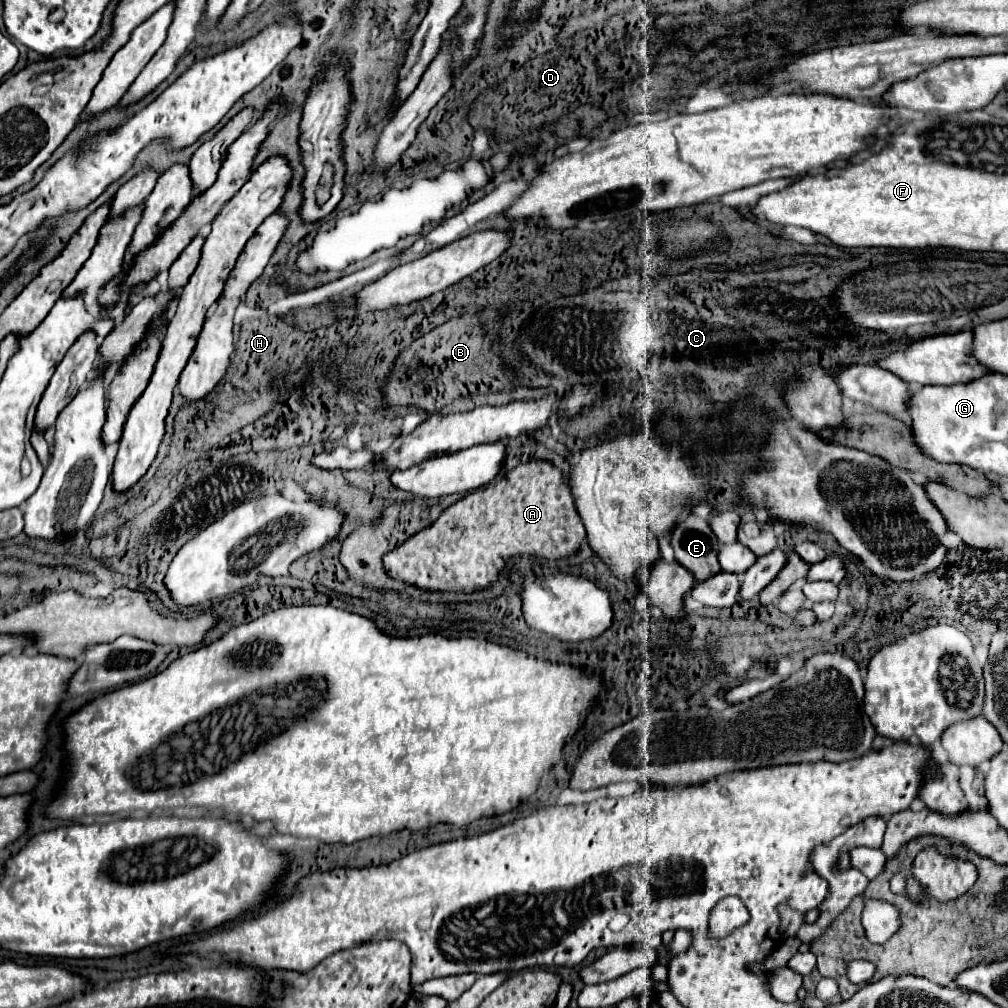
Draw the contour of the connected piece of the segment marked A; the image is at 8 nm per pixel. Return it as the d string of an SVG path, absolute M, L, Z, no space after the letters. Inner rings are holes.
M529 461L517 465L513 471L497 477L493 483L469 493L459 499L447 511L441 513L433 527L419 531L413 539L401 543L385 555L383 563L391 577L403 579L411 585L425 589L451 589L451 591L473 591L483 589L497 580L505 564L516 557L539 556L541 559L559 559L579 549L585 539L585 527L577 515L569 487L563 483L561 471L547 461Z

